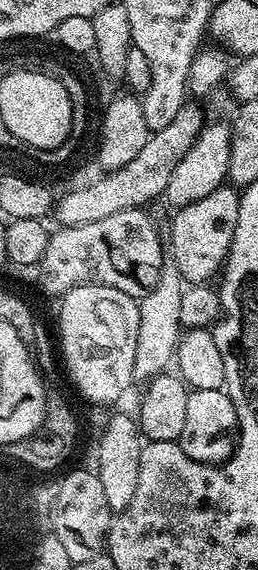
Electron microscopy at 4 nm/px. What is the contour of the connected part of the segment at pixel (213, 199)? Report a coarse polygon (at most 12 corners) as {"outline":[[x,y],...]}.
{"outline":[[230,185],[178,208],[169,258],[184,284],[222,272],[237,229]]}

